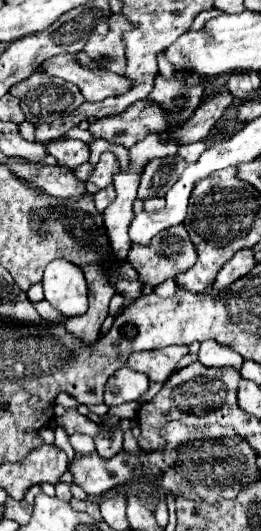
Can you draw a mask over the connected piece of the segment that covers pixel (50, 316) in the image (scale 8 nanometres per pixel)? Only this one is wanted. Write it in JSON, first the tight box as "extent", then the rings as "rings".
{"extent":[34,300,64,324],"rings":[[[42,300],[42,302],[38,302],[38,304],[34,304],[34,308],[38,310],[38,314],[46,320],[46,322],[50,322],[50,324],[54,324],[54,322],[62,322],[64,320],[64,316],[60,314],[60,312],[56,312],[46,300]]]}

